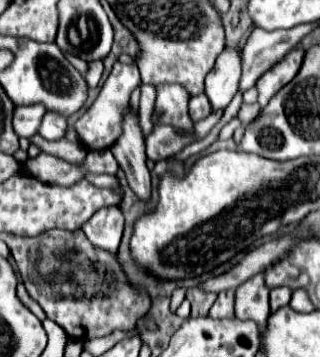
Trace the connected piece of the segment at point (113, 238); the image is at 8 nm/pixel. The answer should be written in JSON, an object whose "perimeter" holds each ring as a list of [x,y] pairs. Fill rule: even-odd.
{"perimeter":[[[119,205],[103,207],[81,229],[95,247],[115,253],[123,235],[123,213]]]}

